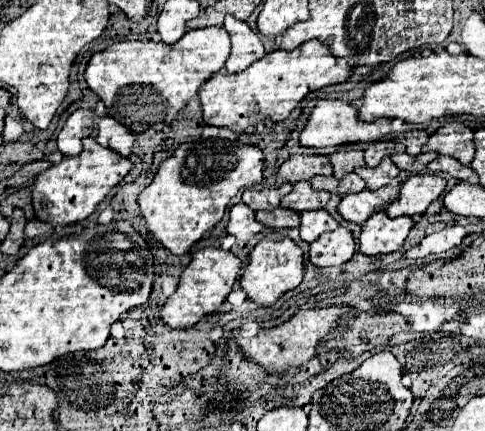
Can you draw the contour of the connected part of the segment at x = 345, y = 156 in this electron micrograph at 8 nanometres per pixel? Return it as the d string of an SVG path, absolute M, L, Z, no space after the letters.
M338 149L330 155L330 163L334 167L334 177L342 179L344 175L352 173L354 167L364 165L364 151L360 151L360 149Z

